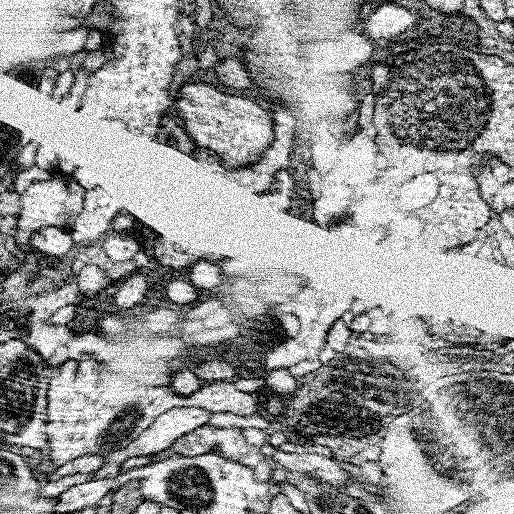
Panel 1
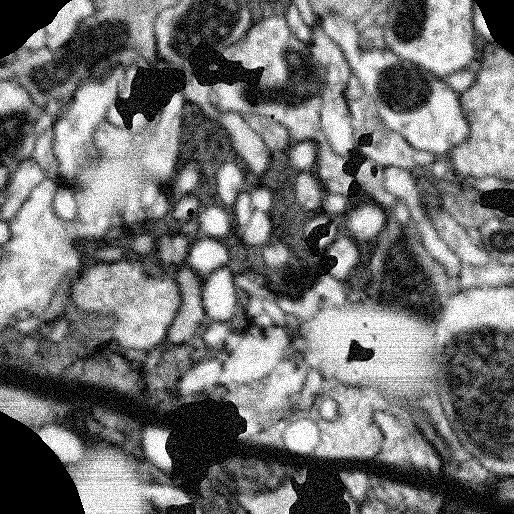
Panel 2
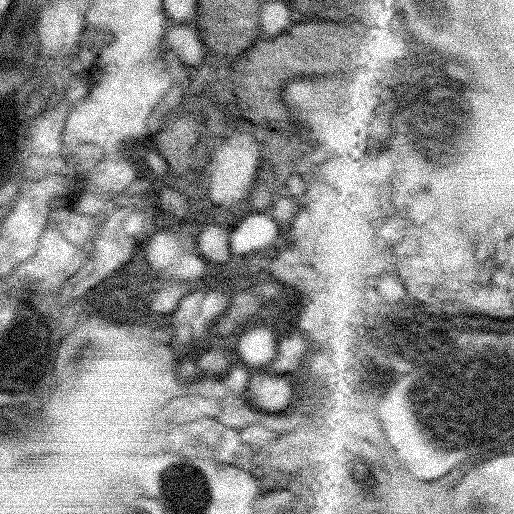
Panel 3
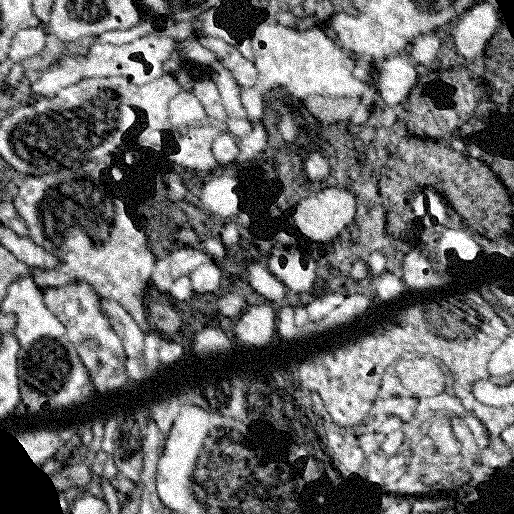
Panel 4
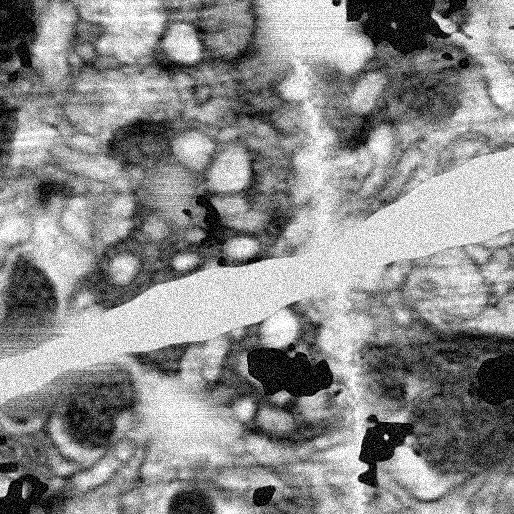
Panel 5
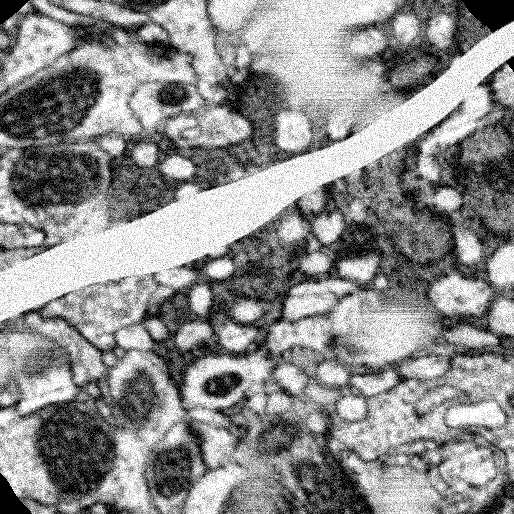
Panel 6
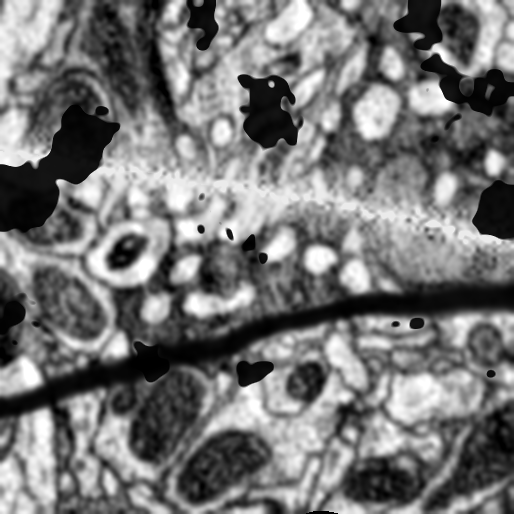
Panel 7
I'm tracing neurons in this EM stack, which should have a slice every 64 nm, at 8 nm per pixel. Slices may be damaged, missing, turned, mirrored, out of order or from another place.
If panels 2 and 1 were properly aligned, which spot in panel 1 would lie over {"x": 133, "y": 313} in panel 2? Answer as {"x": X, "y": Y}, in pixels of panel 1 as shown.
{"x": 238, "y": 125}

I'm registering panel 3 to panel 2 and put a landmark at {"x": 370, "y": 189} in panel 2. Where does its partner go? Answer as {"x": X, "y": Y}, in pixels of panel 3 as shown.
{"x": 250, "y": 410}

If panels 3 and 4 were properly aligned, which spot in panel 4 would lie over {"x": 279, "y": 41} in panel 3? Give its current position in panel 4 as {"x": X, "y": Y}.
{"x": 456, "y": 156}

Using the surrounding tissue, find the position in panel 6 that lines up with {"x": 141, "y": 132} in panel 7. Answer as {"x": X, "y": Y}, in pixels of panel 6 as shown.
{"x": 298, "y": 469}

